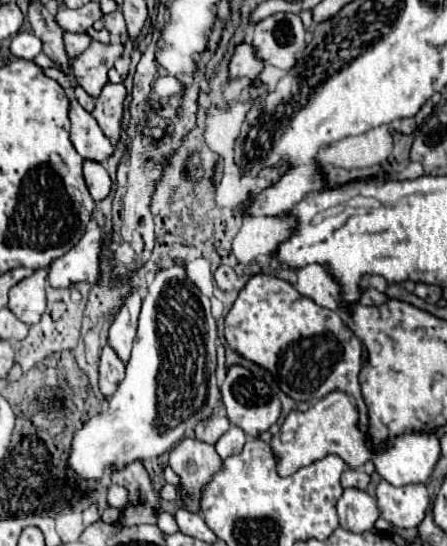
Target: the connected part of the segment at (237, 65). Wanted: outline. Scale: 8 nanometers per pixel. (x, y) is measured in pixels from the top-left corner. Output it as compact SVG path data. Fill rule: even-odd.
M243 40L235 46L235 52L229 60L229 80L241 80L247 78L253 86L261 86L261 70L265 62L257 58L257 50L253 50L253 44L249 40Z

